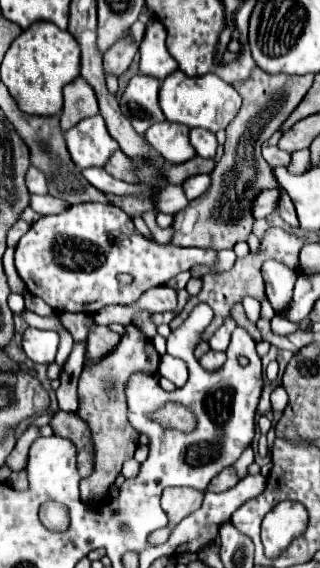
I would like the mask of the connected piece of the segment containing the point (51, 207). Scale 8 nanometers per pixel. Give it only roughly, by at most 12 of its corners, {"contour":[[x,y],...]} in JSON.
{"contour":[[32,194],[30,208],[42,214],[60,214],[70,204],[44,194]]}

